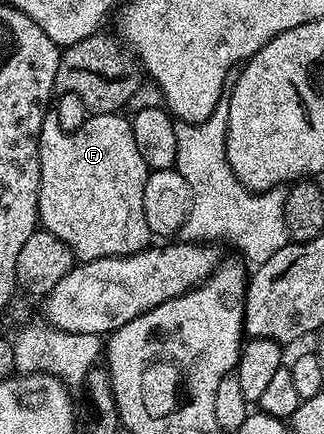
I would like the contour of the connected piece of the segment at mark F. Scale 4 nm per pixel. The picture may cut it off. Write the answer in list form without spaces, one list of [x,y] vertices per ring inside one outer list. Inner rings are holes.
[[[53,114],[46,115],[41,127],[41,185],[37,214],[42,229],[67,242],[78,261],[108,256],[130,256],[144,252],[151,244],[151,233],[144,217],[143,192],[151,169],[135,146],[133,125],[124,115],[90,115],[74,132],[64,132]]]

